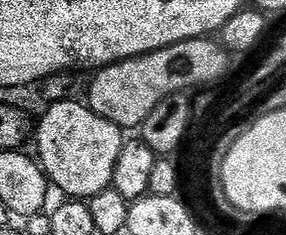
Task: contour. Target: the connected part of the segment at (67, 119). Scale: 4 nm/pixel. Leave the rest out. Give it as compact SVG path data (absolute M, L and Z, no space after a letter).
M80 100L48 104L43 112L40 125L34 128L34 144L36 140L35 155L49 185L55 191L57 188L65 192L64 196L68 198L91 198L111 189L114 166L118 164L118 154L126 143L122 129L94 114L94 110Z

